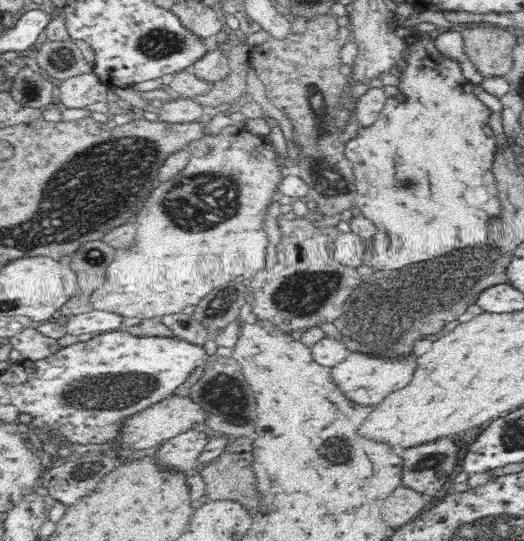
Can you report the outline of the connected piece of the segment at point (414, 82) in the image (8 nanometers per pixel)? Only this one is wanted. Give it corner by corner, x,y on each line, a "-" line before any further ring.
423,37
408,49
407,65
399,72
398,86
405,94
405,101
388,97
377,120
369,126
360,126
359,134
347,142
344,151
356,179
354,205
377,227
369,261
374,272
369,278
433,260
449,254
449,250
460,252
478,245
490,245
504,237
502,206
491,169
495,139
487,121
492,111
473,95
473,83
463,78
456,64
442,58
435,50
432,37

